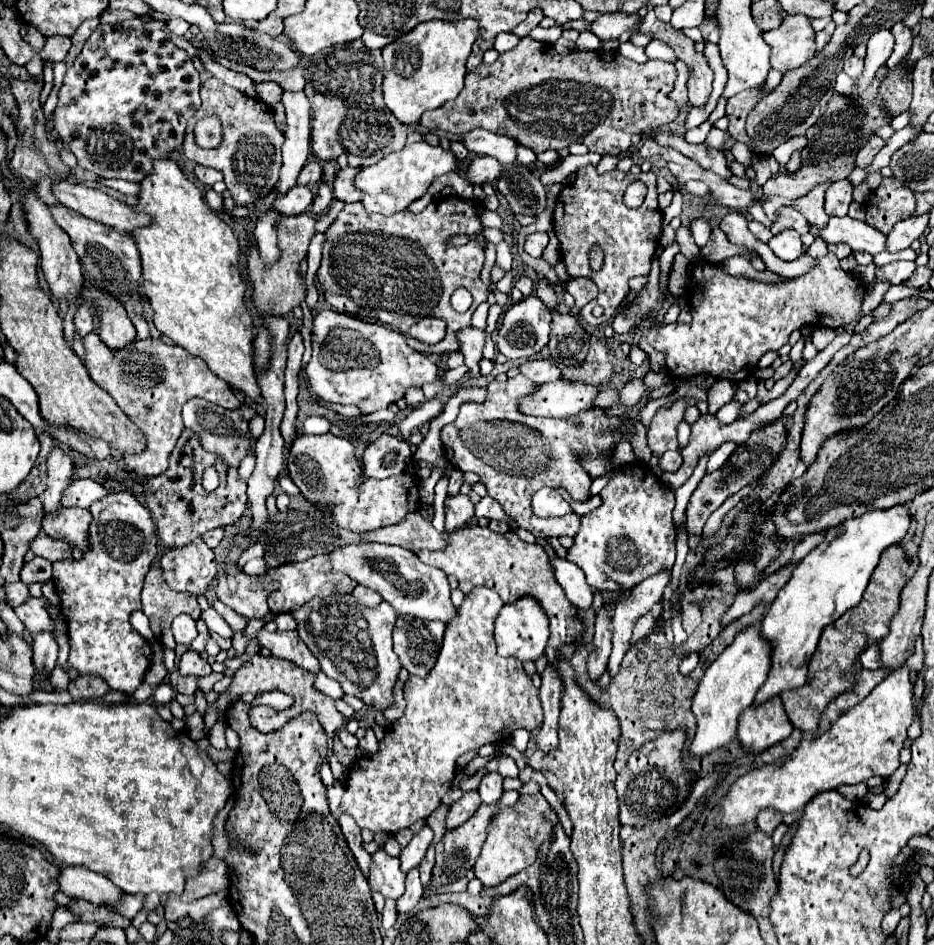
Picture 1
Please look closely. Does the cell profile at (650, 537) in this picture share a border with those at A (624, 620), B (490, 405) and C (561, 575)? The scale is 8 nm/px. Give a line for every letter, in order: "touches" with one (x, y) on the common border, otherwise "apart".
A: touches (647, 577)
B: touches (589, 457)
C: touches (581, 571)

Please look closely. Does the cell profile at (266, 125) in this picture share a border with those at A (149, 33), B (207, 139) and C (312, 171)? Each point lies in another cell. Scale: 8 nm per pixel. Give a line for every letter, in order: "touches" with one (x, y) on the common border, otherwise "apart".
A: touches (193, 114)
B: touches (221, 127)
C: apart

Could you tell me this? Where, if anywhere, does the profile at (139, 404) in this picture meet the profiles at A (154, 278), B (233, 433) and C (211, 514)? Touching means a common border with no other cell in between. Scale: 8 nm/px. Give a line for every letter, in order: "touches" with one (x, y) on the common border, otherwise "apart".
A: touches (203, 361)
B: touches (207, 401)
C: touches (168, 457)

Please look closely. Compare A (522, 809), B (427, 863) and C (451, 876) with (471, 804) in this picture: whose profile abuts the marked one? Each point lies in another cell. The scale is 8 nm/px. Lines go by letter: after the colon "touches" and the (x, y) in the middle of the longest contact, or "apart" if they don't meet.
A: apart
B: apart
C: touches (465, 820)

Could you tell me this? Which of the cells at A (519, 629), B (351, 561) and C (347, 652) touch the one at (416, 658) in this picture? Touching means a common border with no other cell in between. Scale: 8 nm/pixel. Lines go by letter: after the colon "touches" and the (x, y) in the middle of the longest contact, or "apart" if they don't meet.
A: apart
B: touches (422, 619)
C: touches (392, 643)

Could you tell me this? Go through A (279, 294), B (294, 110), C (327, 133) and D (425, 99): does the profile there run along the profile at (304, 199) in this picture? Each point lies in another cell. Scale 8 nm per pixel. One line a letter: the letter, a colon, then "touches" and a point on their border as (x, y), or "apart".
A: touches (294, 215)
B: touches (286, 191)
C: apart
D: apart

